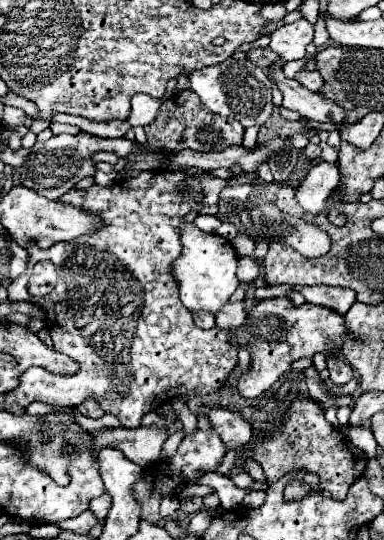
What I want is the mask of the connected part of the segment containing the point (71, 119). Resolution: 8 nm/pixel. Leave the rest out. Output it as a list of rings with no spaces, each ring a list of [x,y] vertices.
[[[57,113],[50,122],[59,122],[78,126],[82,131],[102,138],[120,138],[132,128],[128,121],[113,120],[109,122],[92,122],[80,116]]]

